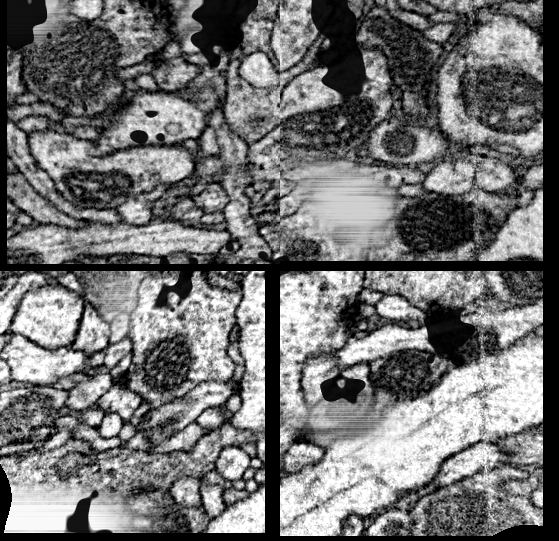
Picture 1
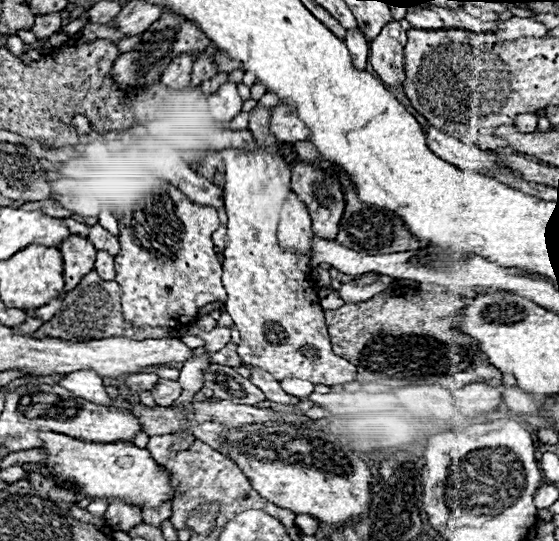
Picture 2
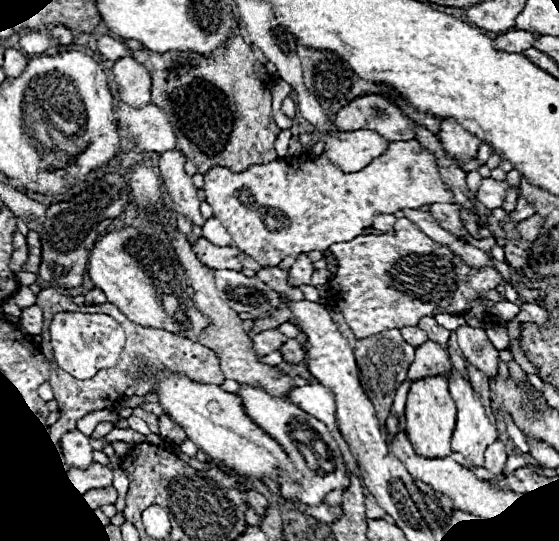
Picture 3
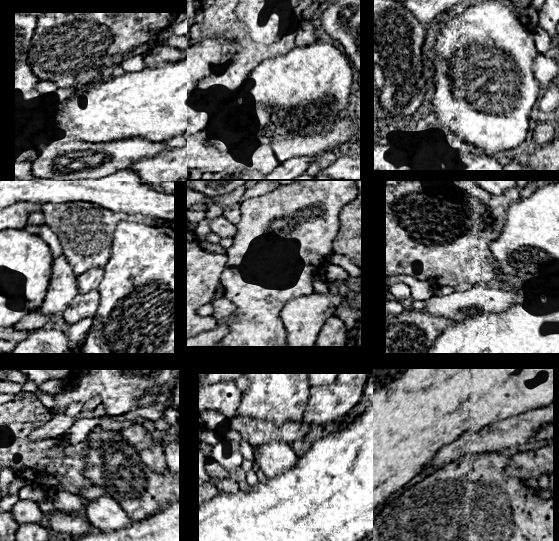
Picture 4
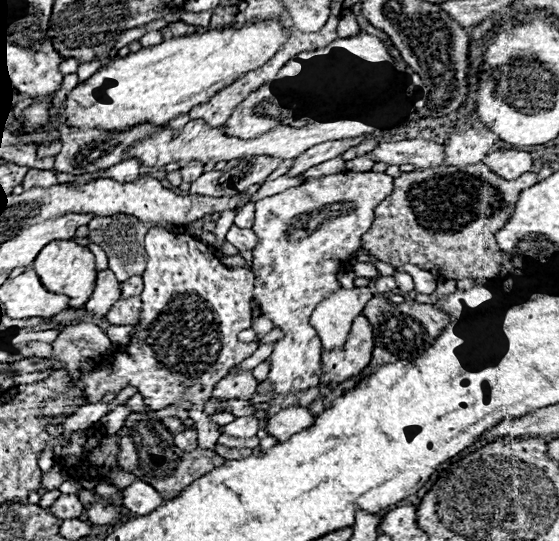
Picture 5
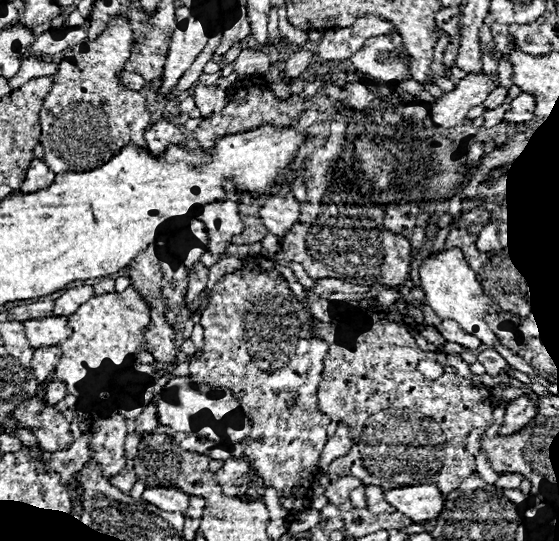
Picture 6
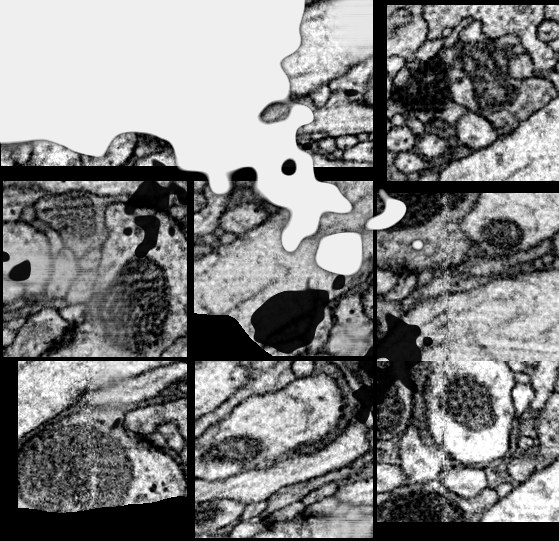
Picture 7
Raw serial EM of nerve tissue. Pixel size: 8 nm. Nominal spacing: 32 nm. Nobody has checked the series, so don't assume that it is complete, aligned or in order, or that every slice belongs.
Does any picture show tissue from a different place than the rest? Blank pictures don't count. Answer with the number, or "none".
6

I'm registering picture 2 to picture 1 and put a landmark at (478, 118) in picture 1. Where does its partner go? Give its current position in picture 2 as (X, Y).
(461, 461)

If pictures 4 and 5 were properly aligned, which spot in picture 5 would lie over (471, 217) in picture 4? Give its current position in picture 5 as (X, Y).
(480, 203)

